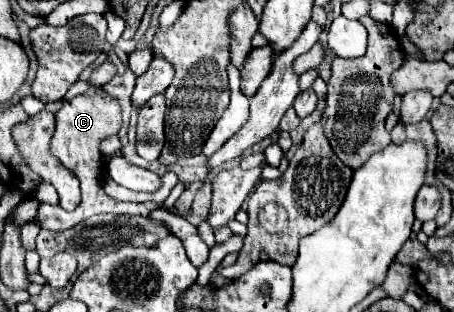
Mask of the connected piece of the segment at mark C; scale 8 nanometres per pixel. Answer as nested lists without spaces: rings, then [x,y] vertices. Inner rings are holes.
[[[91,88],[71,100],[65,100],[63,106],[55,112],[56,126],[53,140],[51,140],[51,152],[65,164],[67,168],[73,168],[83,184],[83,200],[73,212],[65,212],[59,205],[41,204],[37,218],[41,222],[41,228],[47,230],[67,230],[79,224],[81,220],[87,220],[95,214],[133,214],[133,216],[149,216],[153,210],[163,208],[163,204],[157,202],[115,202],[103,192],[103,172],[101,172],[101,152],[99,144],[103,138],[117,134],[123,120],[121,120],[121,106],[115,98],[111,98],[107,92]],[[95,94],[95,98],[93,98]]]

